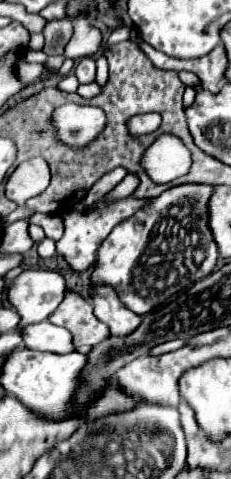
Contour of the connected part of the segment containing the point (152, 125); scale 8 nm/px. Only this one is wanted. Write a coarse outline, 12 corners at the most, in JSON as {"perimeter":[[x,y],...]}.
{"perimeter":[[158,113],[132,117],[127,125],[131,135],[156,131],[161,124]]}

